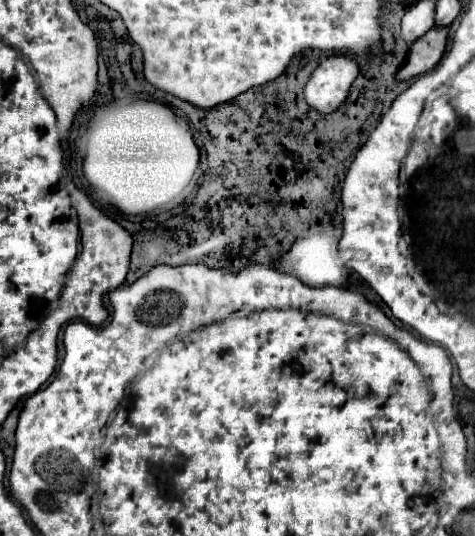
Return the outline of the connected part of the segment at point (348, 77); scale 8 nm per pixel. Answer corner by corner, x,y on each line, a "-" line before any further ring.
330,56
310,76
304,96
318,112
336,110
348,96
350,84
358,76
358,64
350,56

